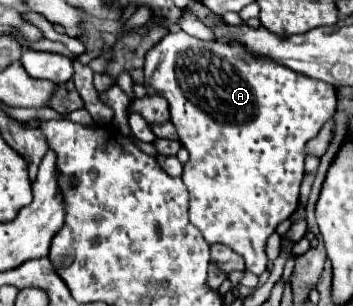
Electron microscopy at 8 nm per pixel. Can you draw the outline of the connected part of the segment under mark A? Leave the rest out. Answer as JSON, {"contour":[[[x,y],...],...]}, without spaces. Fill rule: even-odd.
{"contour":[[[184,30],[168,32],[154,48],[150,48],[146,52],[144,76],[146,76],[146,80],[144,80],[146,94],[148,96],[156,96],[158,94],[158,96],[168,100],[170,120],[176,126],[180,144],[190,154],[188,162],[184,164],[184,172],[182,172],[182,182],[186,184],[186,188],[190,192],[190,222],[202,232],[202,236],[206,238],[208,244],[220,242],[220,244],[230,246],[234,252],[238,252],[246,260],[246,270],[256,274],[256,276],[260,276],[266,270],[266,264],[268,264],[268,256],[266,256],[266,240],[268,240],[268,236],[276,230],[276,226],[282,220],[290,218],[296,212],[296,208],[298,208],[298,190],[300,190],[300,182],[302,182],[302,176],[304,176],[304,158],[306,158],[304,144],[322,130],[322,126],[328,122],[328,118],[334,116],[334,110],[336,110],[336,90],[334,90],[334,86],[328,86],[328,82],[306,78],[304,74],[288,70],[286,66],[276,64],[276,62],[272,62],[266,56],[256,56],[256,54],[248,52],[246,46],[242,46],[236,40],[204,42],[204,40],[198,40],[198,38],[190,36],[190,34],[186,34]]]}

